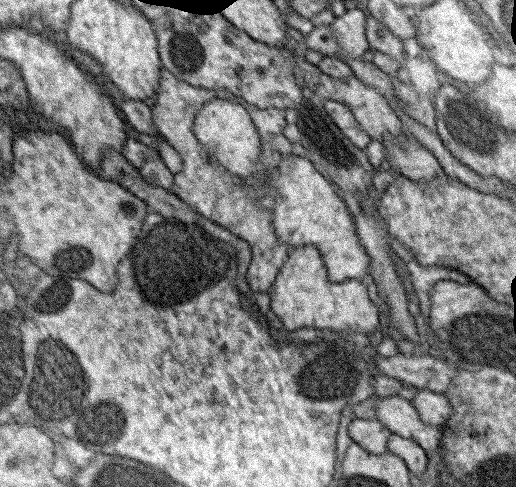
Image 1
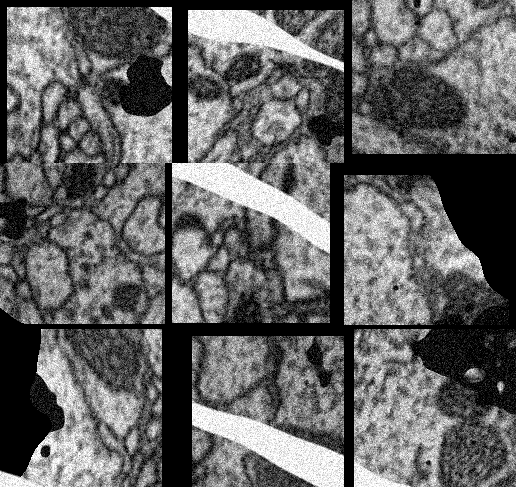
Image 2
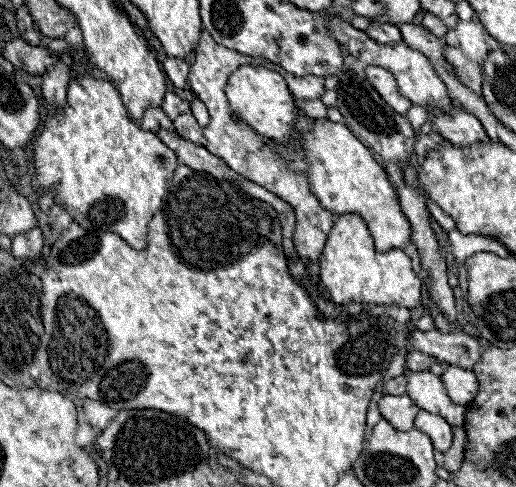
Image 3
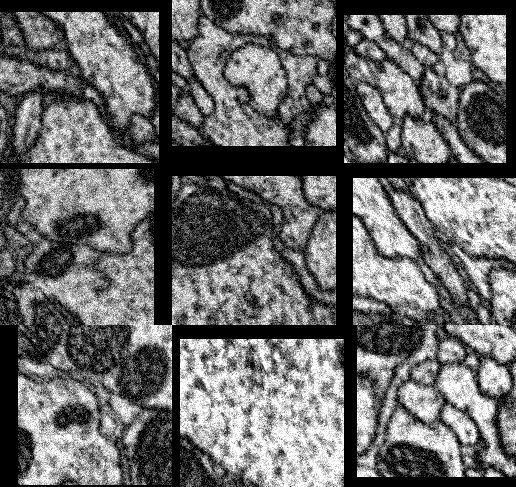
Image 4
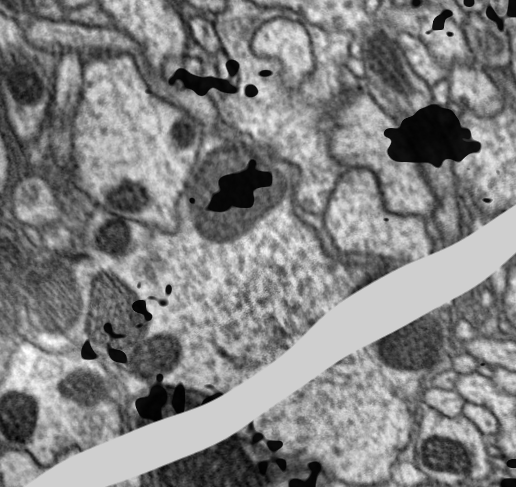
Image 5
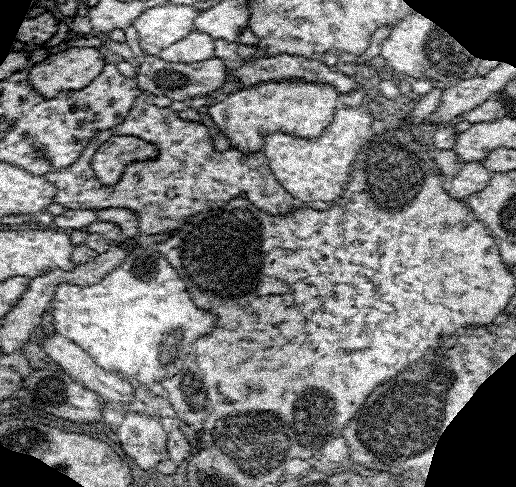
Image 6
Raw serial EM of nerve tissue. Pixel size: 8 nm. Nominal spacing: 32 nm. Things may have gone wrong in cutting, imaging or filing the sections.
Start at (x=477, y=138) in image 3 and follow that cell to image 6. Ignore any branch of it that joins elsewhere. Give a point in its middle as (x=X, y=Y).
(x=229, y=19)

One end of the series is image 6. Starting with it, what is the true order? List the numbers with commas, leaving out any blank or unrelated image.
6, 2, 5, 4, 1, 3

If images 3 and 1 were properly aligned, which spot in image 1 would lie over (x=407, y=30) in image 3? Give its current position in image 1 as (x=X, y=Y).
(x=358, y=68)

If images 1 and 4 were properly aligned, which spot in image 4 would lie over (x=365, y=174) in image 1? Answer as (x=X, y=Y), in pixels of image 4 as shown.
(x=382, y=155)

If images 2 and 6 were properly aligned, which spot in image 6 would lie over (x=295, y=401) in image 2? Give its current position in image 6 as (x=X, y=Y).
(x=288, y=232)

